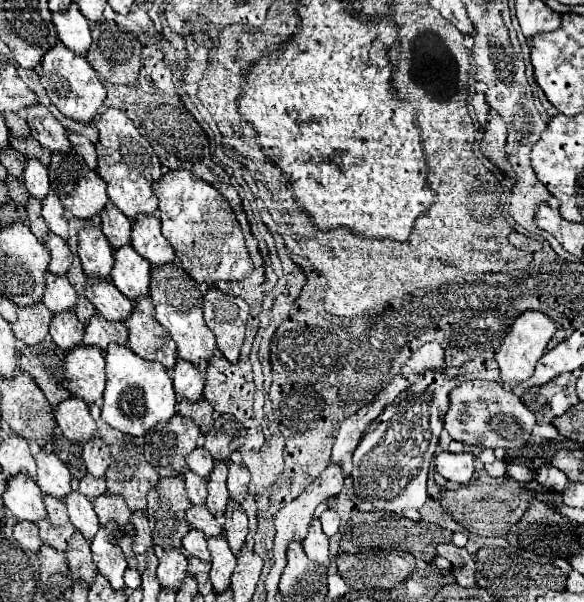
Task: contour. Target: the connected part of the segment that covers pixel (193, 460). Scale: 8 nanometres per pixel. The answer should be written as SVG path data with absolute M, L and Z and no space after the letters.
M196 447L188 457L186 457L186 463L188 463L188 469L204 479L210 477L212 469L214 469L214 459L212 455L204 449L204 447Z

